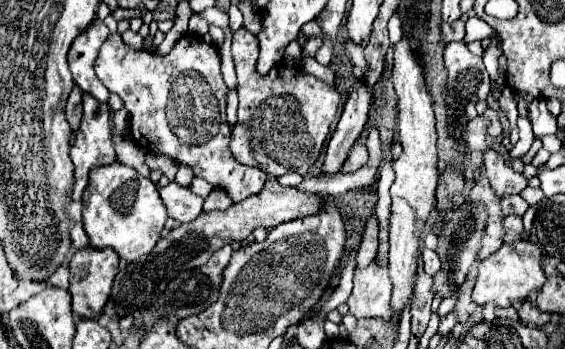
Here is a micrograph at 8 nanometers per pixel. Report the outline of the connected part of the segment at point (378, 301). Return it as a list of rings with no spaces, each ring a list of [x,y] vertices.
[[[375,264],[357,270],[353,278],[353,292],[347,300],[349,312],[355,318],[391,318],[389,310],[391,280],[387,270]]]

